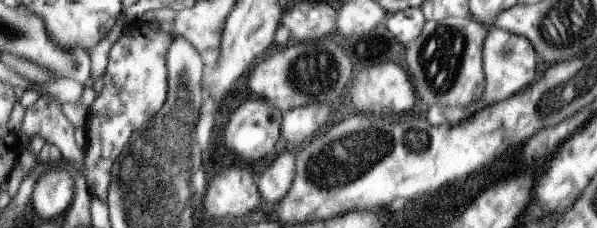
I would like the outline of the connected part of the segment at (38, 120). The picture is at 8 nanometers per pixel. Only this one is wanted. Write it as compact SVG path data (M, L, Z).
M40 96L31 107L24 110L20 132L28 138L33 136L41 136L48 141L49 144L57 146L60 156L72 162L76 174L82 174L82 149L78 148L73 141L73 129L71 123L63 116L62 110L58 102L47 103Z

